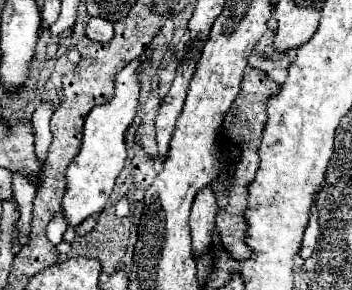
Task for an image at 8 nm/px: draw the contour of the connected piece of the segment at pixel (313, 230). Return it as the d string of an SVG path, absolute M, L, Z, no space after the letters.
M311 214L307 226L305 226L305 234L303 234L303 244L301 244L301 258L309 258L315 250L317 244L317 236L319 236L319 218L315 214Z

